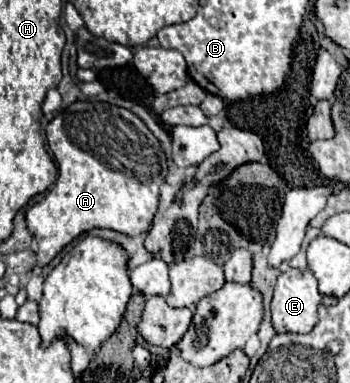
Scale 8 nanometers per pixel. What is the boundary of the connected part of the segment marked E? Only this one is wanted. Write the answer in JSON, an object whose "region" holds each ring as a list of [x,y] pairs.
{"region":[[[285,267],[275,283],[273,299],[271,299],[271,321],[277,333],[309,333],[317,325],[317,307],[321,303],[321,295],[317,289],[317,279],[309,269],[293,269]]]}

